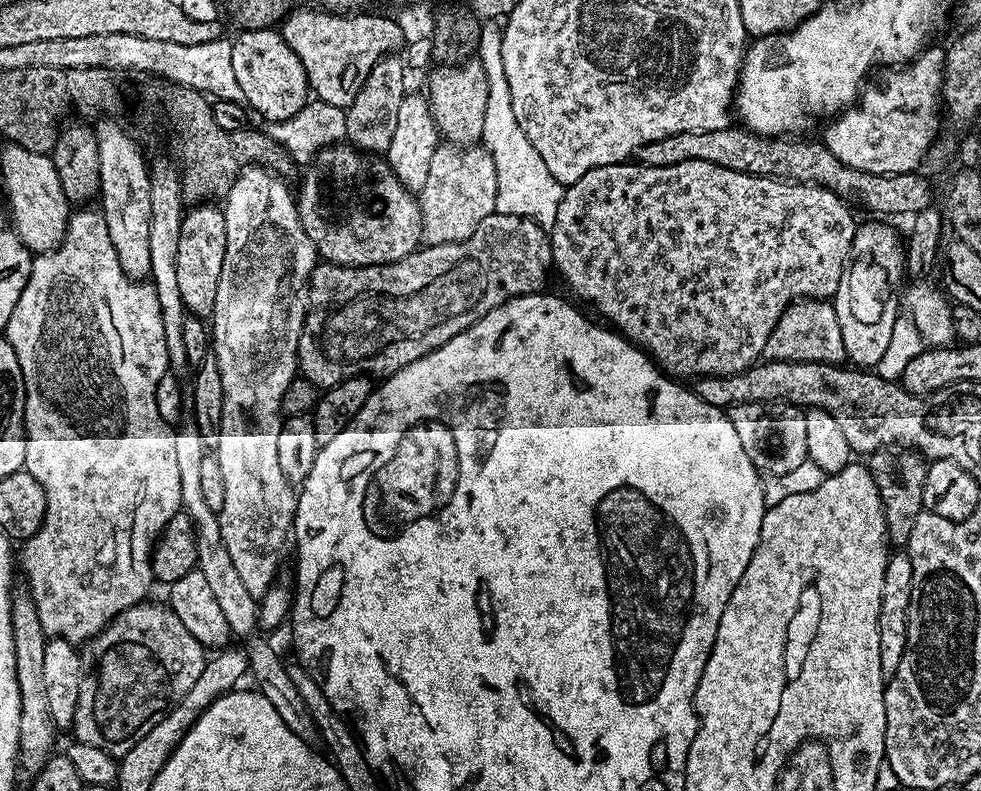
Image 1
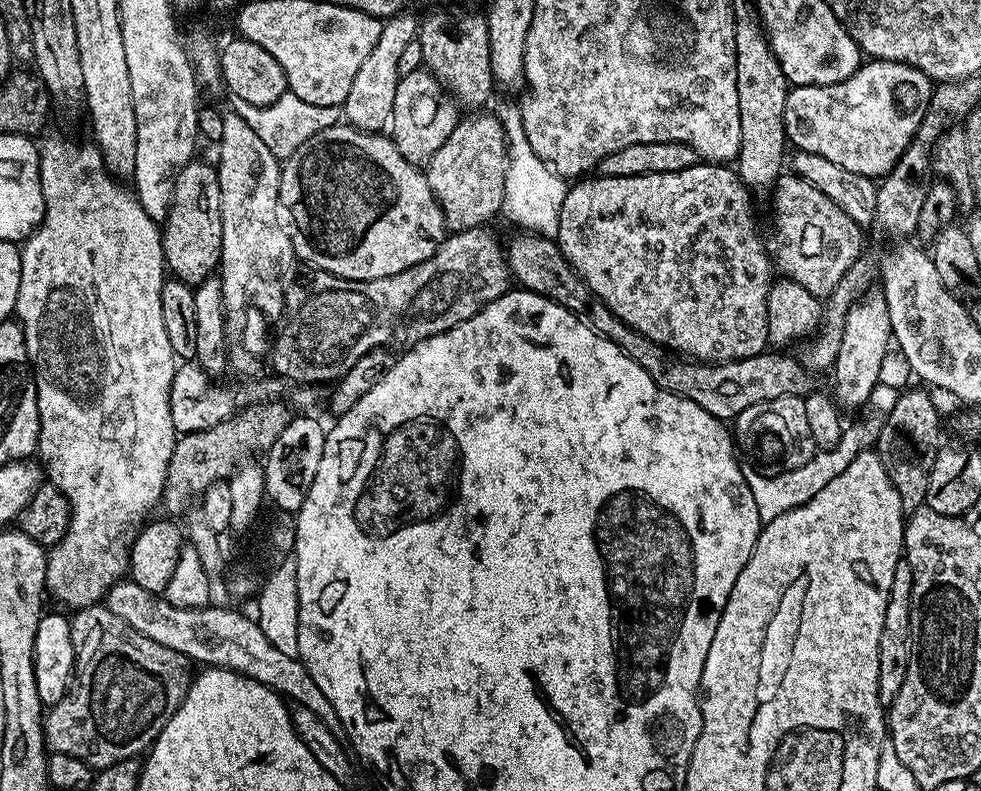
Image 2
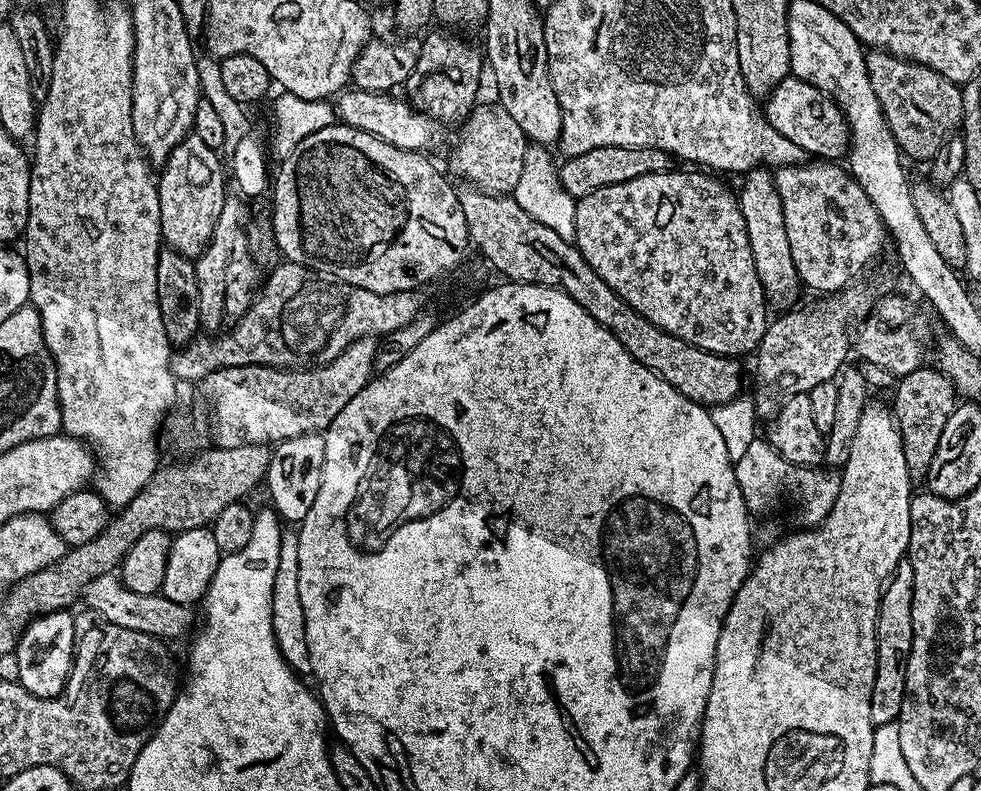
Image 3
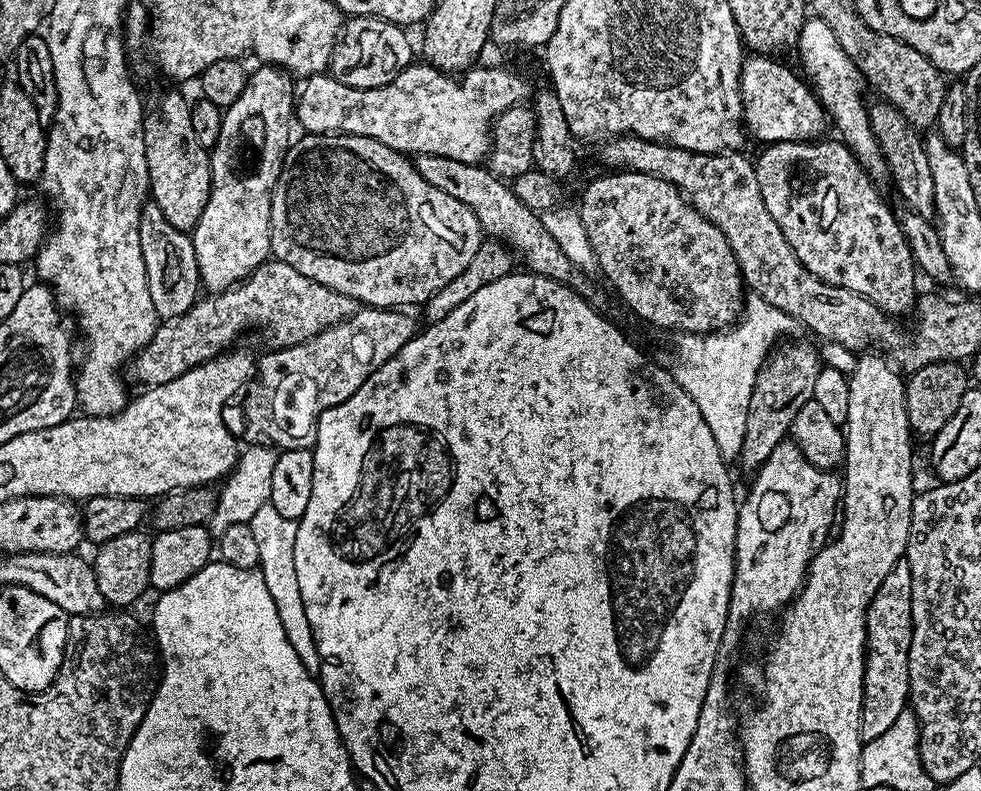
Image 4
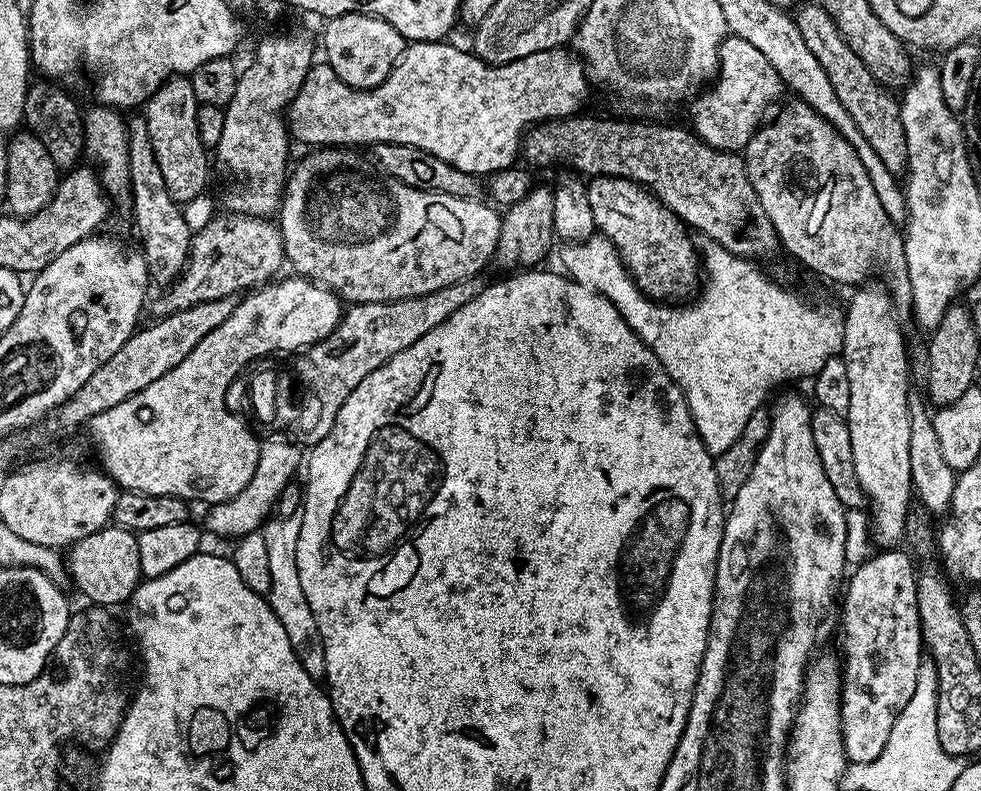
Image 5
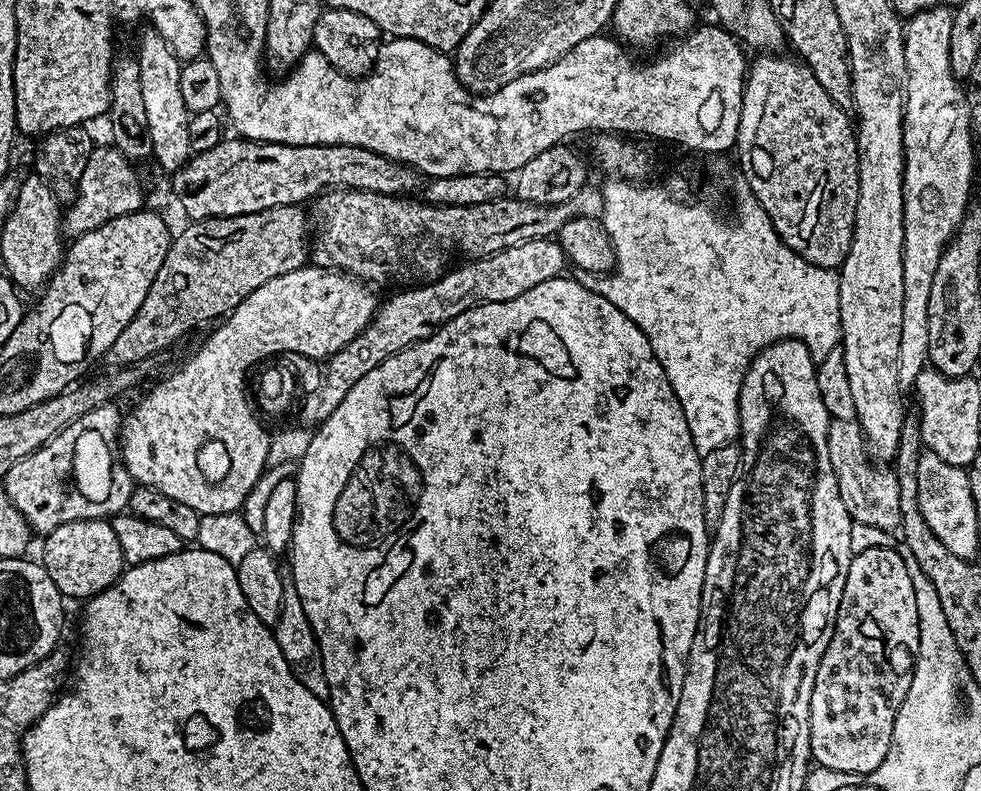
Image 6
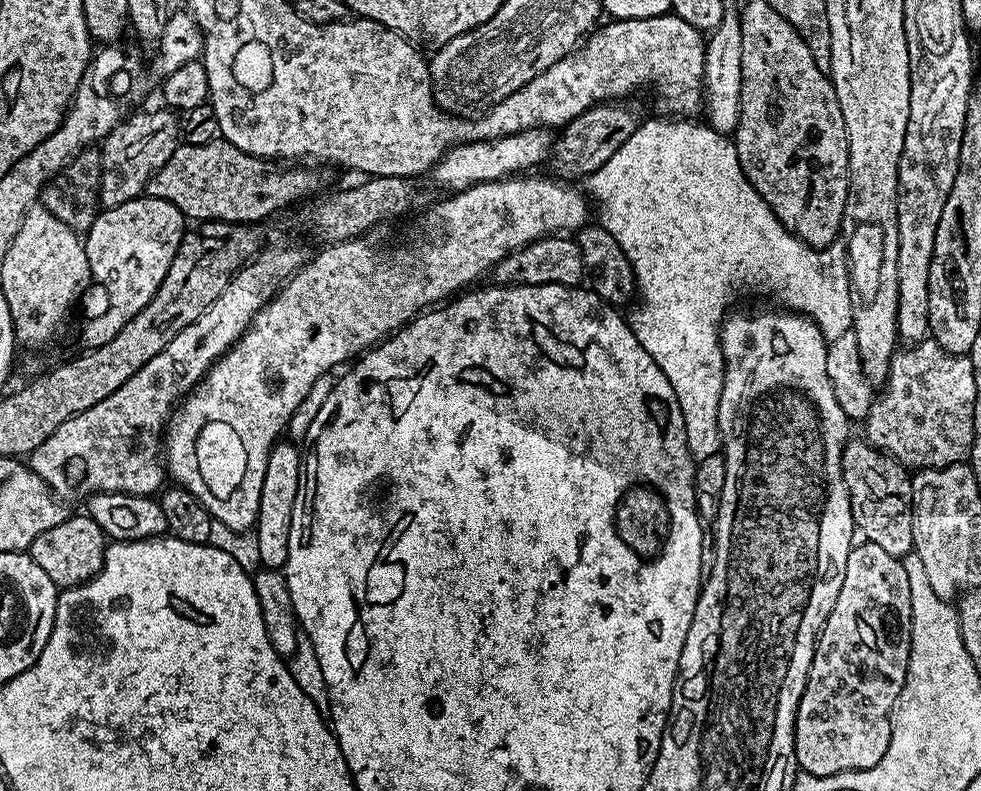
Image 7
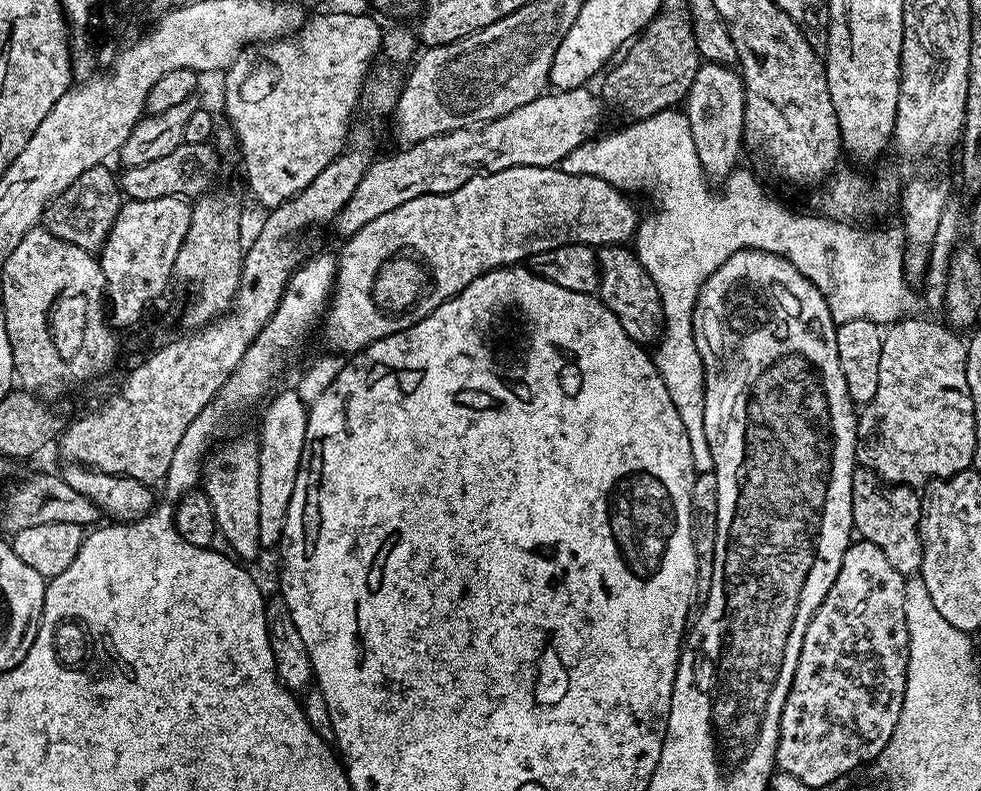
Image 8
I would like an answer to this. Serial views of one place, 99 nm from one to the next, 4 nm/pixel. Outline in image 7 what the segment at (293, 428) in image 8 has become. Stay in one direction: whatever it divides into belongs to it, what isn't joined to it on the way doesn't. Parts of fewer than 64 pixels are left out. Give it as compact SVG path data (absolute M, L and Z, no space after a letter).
M278 442L273 448L268 465L266 466L266 478L262 478L262 498L258 502L258 518L254 525L256 532L256 552L260 555L260 560L265 569L280 570L283 569L286 558L290 554L290 534L294 531L292 524L292 515L296 512L296 499L300 496L300 460L302 464L302 452L300 452L295 443Z

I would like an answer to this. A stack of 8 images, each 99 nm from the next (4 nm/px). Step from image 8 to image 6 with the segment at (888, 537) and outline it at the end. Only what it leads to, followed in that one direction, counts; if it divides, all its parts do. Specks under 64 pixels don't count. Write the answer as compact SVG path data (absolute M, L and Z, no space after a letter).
M854 420L828 421L826 447L830 449L830 466L834 466L834 478L838 478L837 497L846 506L848 517L857 525L877 528L880 532L896 532L900 526L898 478L892 470L879 472L868 455L868 444L860 423Z

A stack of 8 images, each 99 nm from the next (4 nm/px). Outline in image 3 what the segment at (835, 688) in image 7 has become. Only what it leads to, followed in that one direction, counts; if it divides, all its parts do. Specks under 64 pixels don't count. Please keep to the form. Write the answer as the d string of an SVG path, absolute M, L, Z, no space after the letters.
M907 559L898 562L884 592L880 595L880 609L876 619L876 677L870 698L870 718L873 724L891 724L900 718L902 698L906 694L906 666L914 642L914 566Z

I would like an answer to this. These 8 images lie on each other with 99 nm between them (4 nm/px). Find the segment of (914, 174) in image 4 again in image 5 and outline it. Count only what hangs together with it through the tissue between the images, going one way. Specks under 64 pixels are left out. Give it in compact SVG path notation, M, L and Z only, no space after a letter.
M817 2L804 4L794 12L794 19L811 53L818 58L819 65L826 70L838 99L846 108L855 125L862 130L863 137L874 146L875 153L882 158L886 169L895 174L904 174L908 170L908 151L906 134L900 117L900 100L889 89L885 88L870 74L866 63L847 45L846 39L835 25L834 18Z

